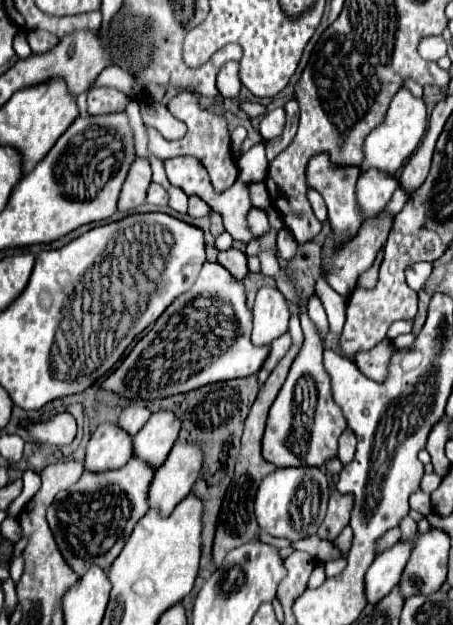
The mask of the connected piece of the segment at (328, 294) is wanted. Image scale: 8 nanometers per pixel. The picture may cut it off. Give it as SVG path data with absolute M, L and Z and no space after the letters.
M316 281L316 295L320 297L326 314L328 315L328 323L330 323L330 331L334 335L342 333L342 325L345 324L347 298L339 295L326 283L326 281Z

